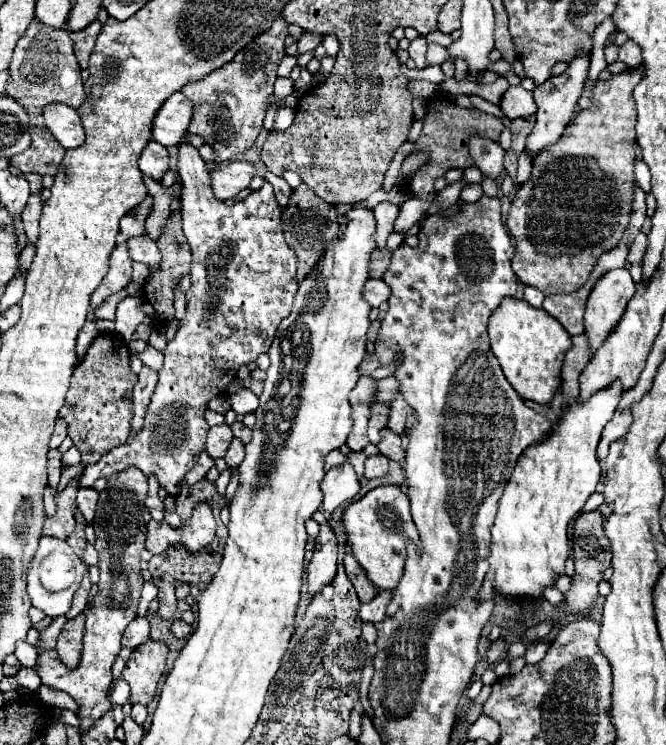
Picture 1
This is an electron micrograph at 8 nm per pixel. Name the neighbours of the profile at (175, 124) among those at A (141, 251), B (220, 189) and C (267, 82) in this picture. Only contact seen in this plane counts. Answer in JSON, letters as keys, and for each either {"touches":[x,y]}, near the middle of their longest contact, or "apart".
{"A":"apart","B":"apart","C":{"touches":[193,109]}}

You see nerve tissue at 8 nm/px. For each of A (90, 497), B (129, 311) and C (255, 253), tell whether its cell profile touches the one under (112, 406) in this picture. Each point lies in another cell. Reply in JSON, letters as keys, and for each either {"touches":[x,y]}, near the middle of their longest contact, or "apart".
{"A":"apart","B":{"touches":[120,338]},"C":{"touches":[108,451]}}

